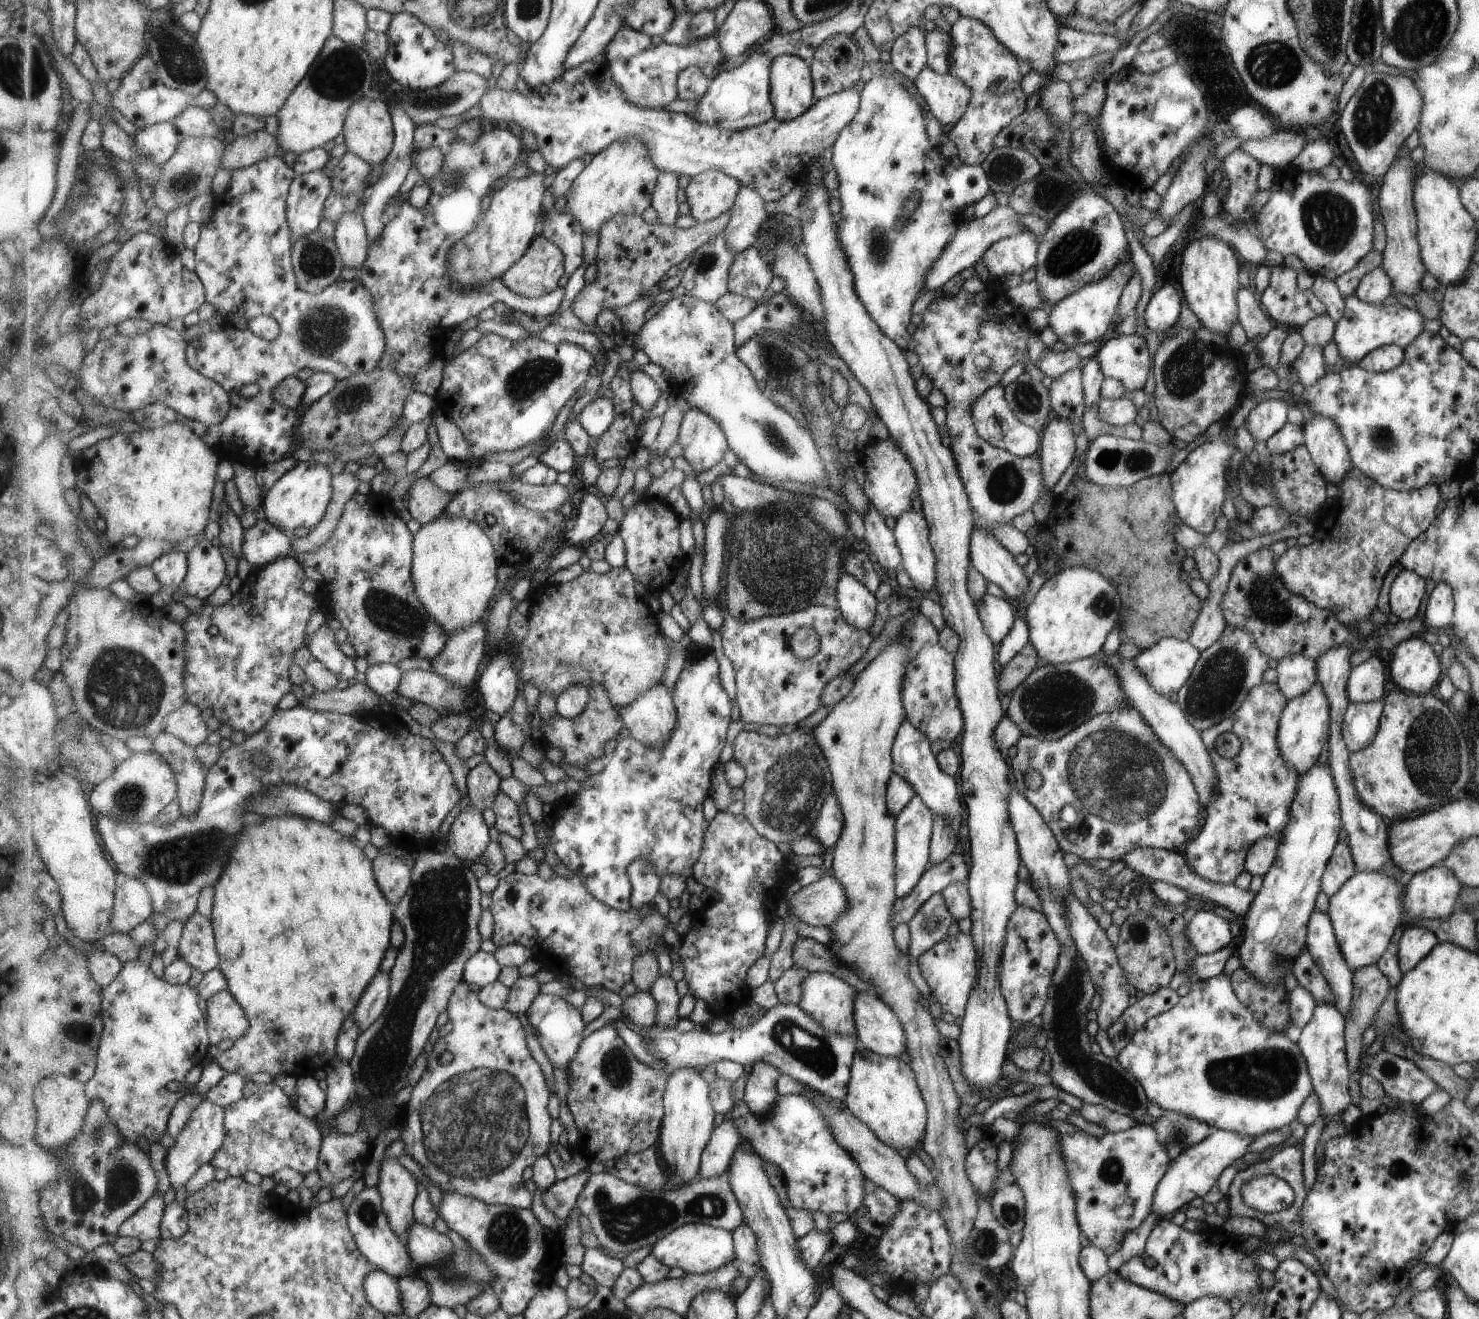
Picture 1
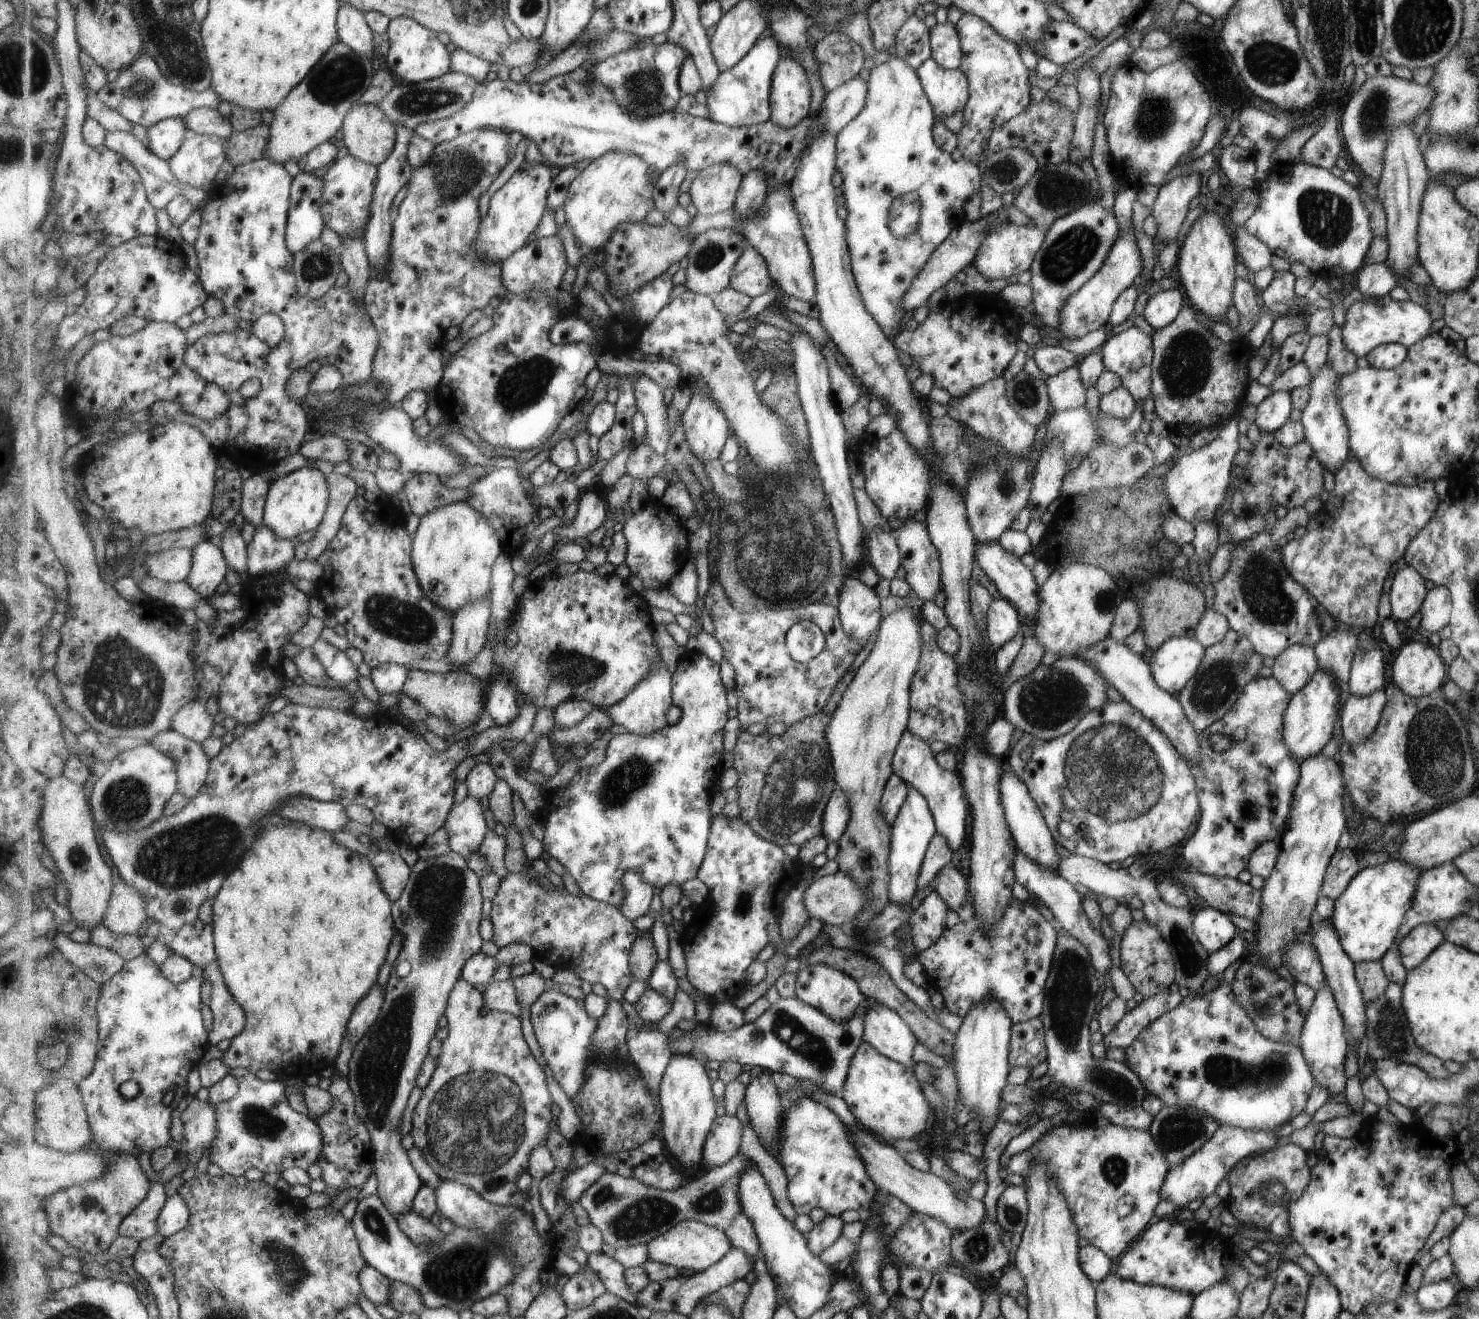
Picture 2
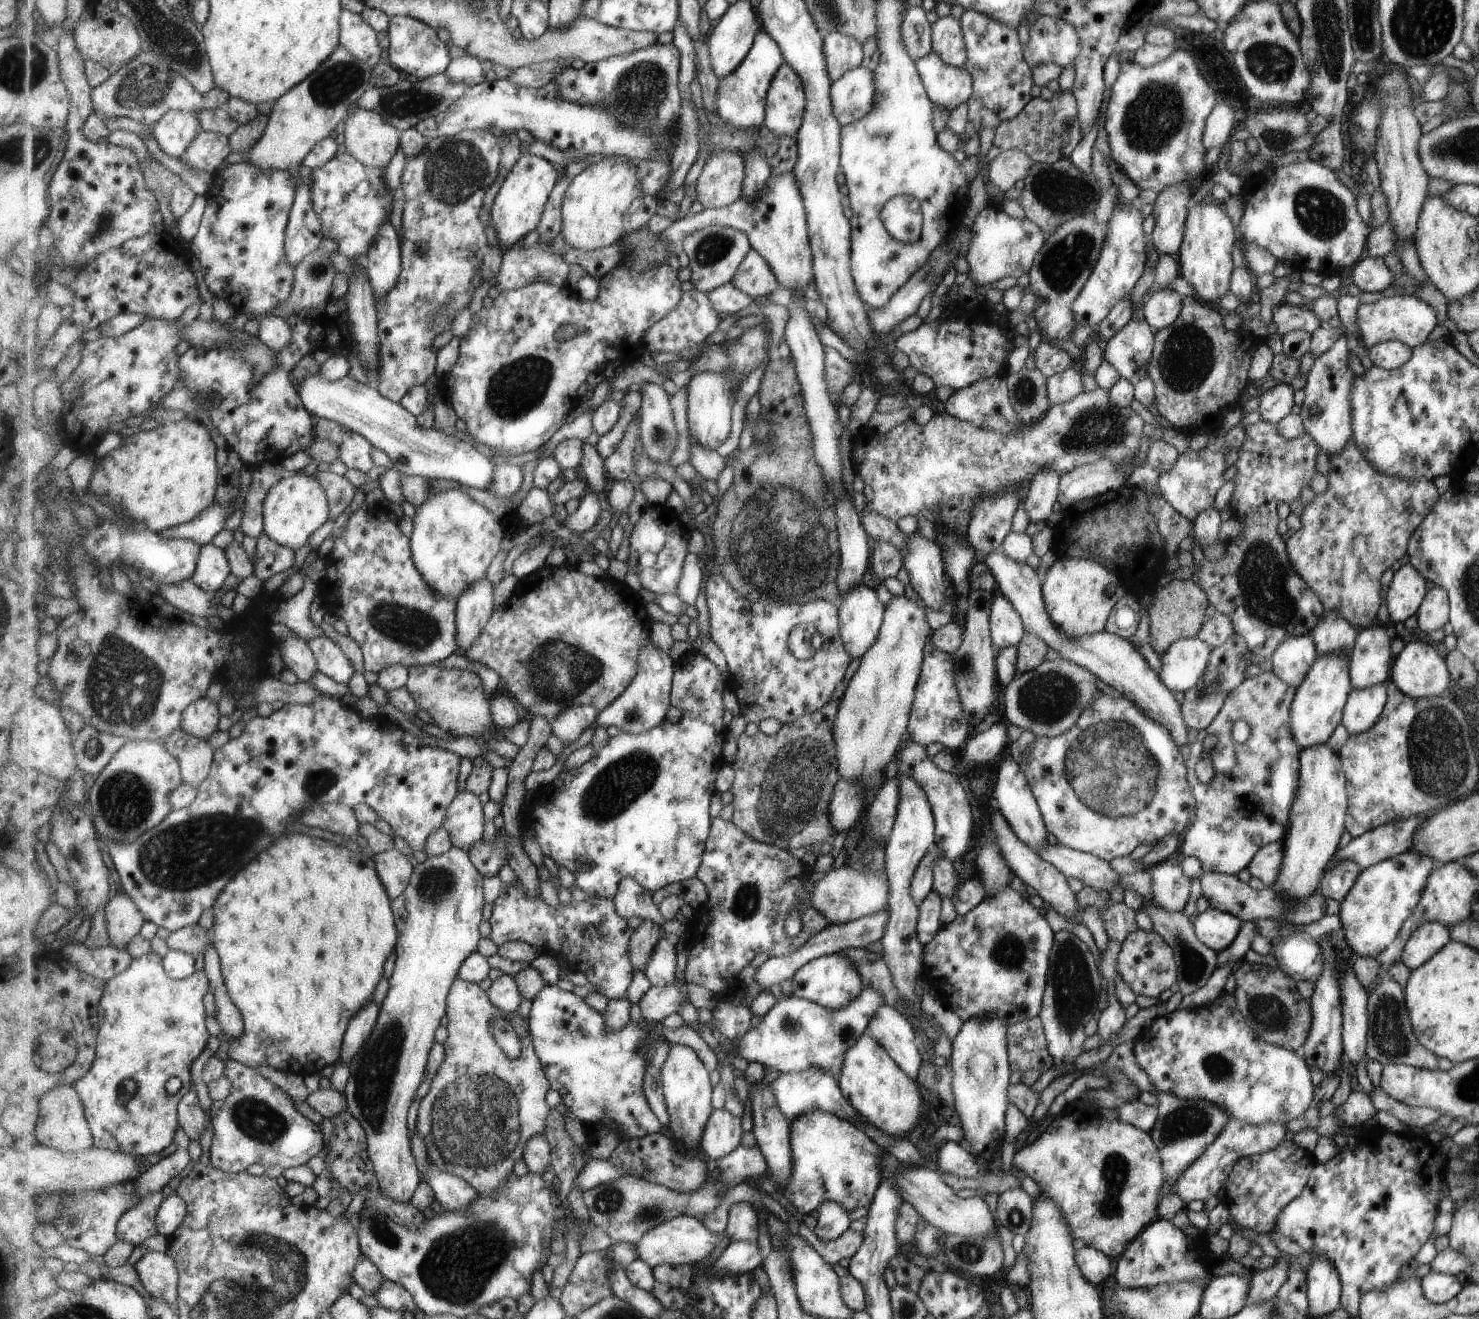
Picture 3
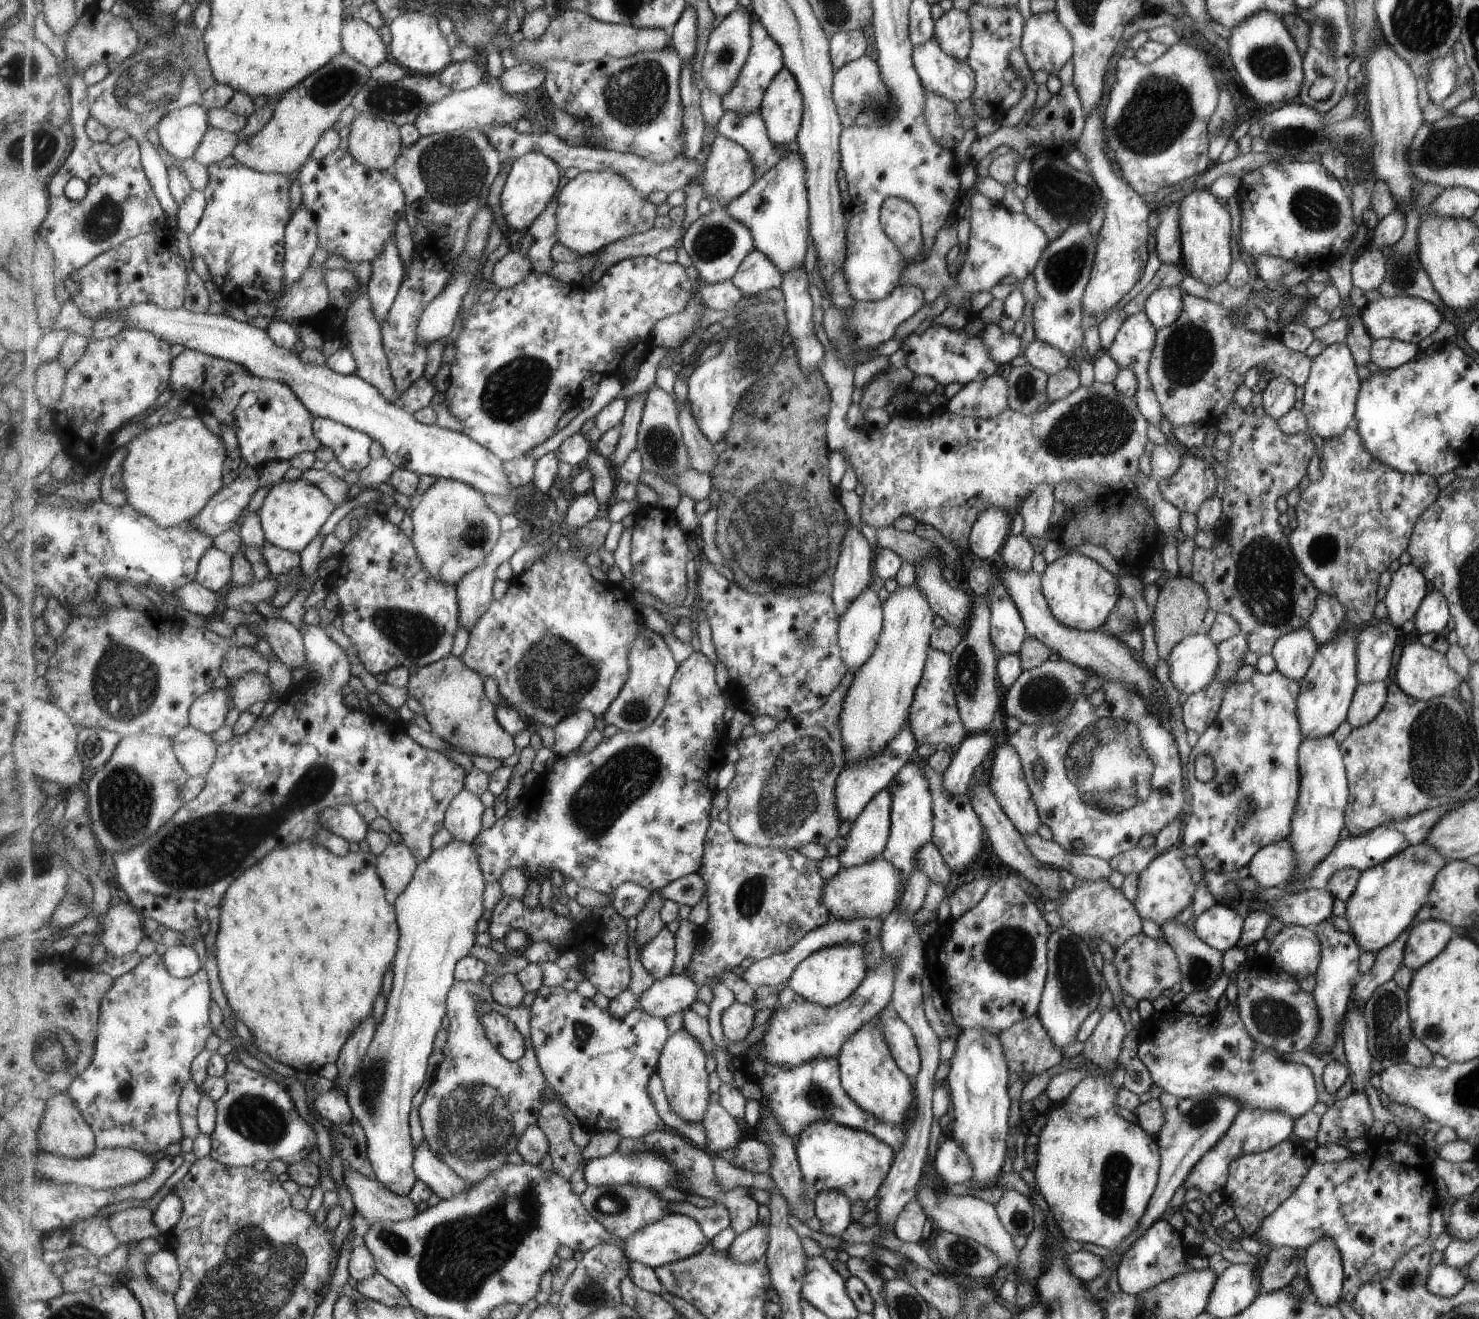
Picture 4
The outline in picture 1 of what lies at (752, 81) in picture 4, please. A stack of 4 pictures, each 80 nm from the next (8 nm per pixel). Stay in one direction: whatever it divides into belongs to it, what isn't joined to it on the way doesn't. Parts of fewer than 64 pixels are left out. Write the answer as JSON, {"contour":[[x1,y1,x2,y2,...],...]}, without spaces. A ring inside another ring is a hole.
{"contour":[[755,48,742,65,714,78,709,90,698,101,696,113,689,116,701,124,735,133,770,121,776,116,770,81,773,61,765,51]]}

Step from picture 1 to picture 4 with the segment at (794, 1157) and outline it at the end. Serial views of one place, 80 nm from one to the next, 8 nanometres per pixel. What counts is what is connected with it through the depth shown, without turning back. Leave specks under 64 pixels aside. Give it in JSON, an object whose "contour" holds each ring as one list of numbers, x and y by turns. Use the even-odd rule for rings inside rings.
{"contour":[[817,1121,806,1126,801,1137,796,1141,798,1159,803,1171,804,1194,813,1202,820,1192,833,1189,845,1195,853,1204,855,1201,866,1203,869,1198,876,1196,886,1174,894,1160,894,1150,873,1135,855,1130,831,1121]]}

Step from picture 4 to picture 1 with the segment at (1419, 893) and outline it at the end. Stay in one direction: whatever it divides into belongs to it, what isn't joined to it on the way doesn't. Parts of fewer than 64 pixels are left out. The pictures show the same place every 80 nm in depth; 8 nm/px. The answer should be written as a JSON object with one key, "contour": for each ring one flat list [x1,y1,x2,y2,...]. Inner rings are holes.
{"contour":[[1356,870,1328,896,1326,915,1331,921,1341,956,1352,971,1375,965,1390,944,1395,927,1402,922,1405,880,1406,877,1401,882,1381,873]]}

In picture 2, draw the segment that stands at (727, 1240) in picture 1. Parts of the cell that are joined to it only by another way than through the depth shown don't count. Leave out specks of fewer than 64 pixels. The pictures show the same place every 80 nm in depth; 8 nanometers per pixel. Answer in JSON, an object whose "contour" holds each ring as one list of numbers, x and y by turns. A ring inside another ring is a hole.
{"contour":[[699,1221,680,1222,647,1244,649,1259,681,1270,693,1270,694,1273,703,1272,720,1263,733,1247,734,1242,726,1231]]}

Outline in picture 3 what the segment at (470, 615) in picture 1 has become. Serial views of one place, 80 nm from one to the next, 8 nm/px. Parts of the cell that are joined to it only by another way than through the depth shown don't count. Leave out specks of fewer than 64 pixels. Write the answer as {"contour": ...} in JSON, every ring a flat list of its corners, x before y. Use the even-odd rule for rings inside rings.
{"contour":[[462,488,447,490,433,495,414,517,412,551,415,564,423,578,434,588,434,592,446,599,459,602,466,590,484,575,489,576,489,570,497,565,502,554,502,540,507,532,502,520,497,518,483,503,470,497]]}

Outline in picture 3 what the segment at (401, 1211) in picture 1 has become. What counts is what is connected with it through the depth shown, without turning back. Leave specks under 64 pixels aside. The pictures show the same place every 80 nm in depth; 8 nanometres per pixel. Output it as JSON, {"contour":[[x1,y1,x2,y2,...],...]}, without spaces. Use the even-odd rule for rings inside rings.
{"contour":[[452,846,446,853,429,857,415,866,407,890,392,901,399,929,396,961,390,976,390,989,383,1001,380,1017,365,1041,364,1048,350,1062,351,1078,346,1086,348,1109,361,1122,368,1134,370,1157,374,1164,378,1186,389,1198,400,1203,411,1203,418,1186,422,1184,417,1160,411,1150,407,1112,419,1090,431,1048,435,1046,435,1030,447,1015,448,997,457,981,462,964,479,950,481,922,483,922,483,880,485,877,471,860,470,853]]}

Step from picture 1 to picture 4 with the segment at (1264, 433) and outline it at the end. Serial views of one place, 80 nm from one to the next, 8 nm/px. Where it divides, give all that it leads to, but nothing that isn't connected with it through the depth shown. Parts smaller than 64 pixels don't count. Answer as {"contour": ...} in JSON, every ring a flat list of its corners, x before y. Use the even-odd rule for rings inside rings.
{"contour":[[1278,376,1267,382,1262,390,1261,406,1267,416,1277,420,1293,407,1295,385,1288,379]]}

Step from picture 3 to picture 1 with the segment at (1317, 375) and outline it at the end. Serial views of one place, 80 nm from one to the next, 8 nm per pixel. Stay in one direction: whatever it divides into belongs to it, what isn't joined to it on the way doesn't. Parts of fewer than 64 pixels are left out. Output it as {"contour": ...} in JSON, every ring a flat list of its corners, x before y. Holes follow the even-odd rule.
{"contour":[[1313,414,1311,417,1308,424,1301,426,1304,434,1302,444,1306,446,1324,481,1337,489,1353,466,1349,451,1333,420]]}

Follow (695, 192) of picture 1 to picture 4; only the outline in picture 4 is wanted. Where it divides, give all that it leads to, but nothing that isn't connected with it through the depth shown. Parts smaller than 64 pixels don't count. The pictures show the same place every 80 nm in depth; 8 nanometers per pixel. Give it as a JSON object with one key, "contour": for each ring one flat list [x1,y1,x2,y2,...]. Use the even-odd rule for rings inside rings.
{"contour":[[718,135,714,139,705,164,702,184,710,197,709,201,711,199,718,199,719,203,729,203,745,194,756,181,757,171,752,162,750,152,744,146,726,136]]}

